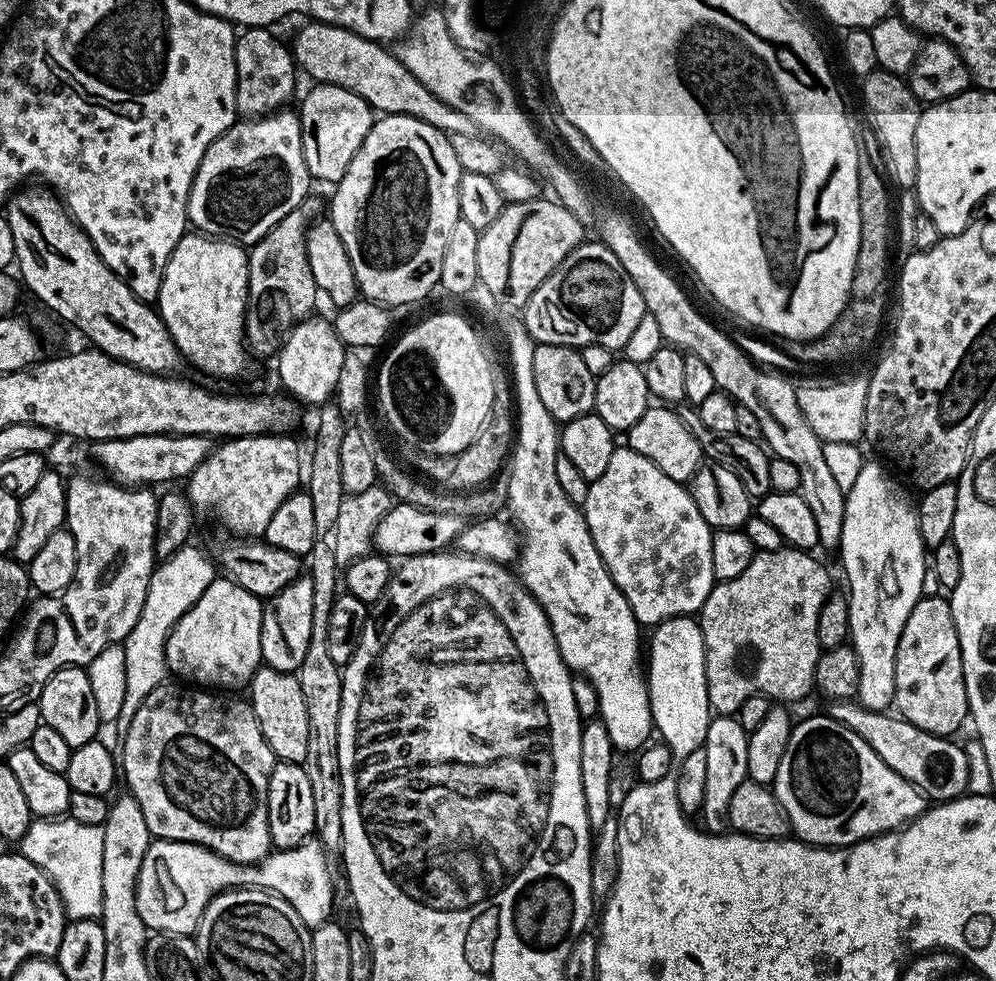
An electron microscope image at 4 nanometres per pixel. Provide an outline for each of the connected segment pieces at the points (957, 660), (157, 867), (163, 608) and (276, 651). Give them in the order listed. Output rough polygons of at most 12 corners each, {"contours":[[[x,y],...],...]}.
{"contours":[[[921,596],[898,638],[894,708],[935,736],[969,719],[958,630]],[[153,839],[136,905],[156,934],[195,933],[229,888],[263,888],[310,929],[332,913],[319,839],[235,864]],[[202,549],[153,568],[146,602],[122,642],[126,695],[102,728],[123,749],[138,706],[169,675],[170,630],[217,579]],[[308,574],[267,597],[261,661],[295,673],[314,626]]]}

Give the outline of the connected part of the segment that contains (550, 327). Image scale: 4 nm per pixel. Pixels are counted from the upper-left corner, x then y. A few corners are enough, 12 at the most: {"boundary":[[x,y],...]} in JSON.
{"boundary":[[602,242],[525,302],[536,344],[620,350],[646,313]]}

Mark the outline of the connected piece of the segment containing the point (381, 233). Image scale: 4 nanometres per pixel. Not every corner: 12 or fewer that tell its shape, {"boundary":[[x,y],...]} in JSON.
{"boundary":[[381,115],[330,219],[359,295],[416,304],[460,218],[448,136]]}

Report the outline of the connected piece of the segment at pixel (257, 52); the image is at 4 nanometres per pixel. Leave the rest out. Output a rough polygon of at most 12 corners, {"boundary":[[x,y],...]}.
{"boundary":[[271,27],[236,37],[236,111],[267,116],[296,88]]}

